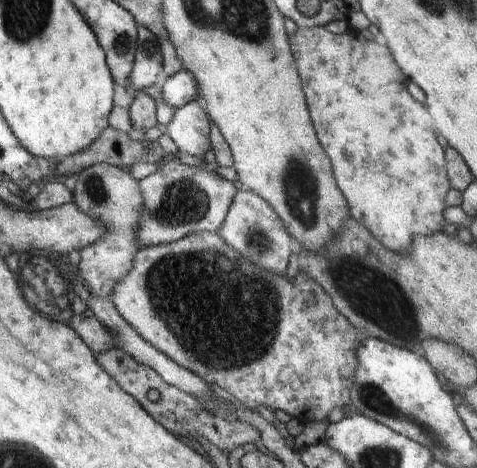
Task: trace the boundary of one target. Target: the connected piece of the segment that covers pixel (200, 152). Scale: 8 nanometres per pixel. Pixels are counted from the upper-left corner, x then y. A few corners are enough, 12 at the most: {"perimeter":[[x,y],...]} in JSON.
{"perimeter":[[194,99],[178,107],[167,134],[178,152],[212,150],[210,117]]}

